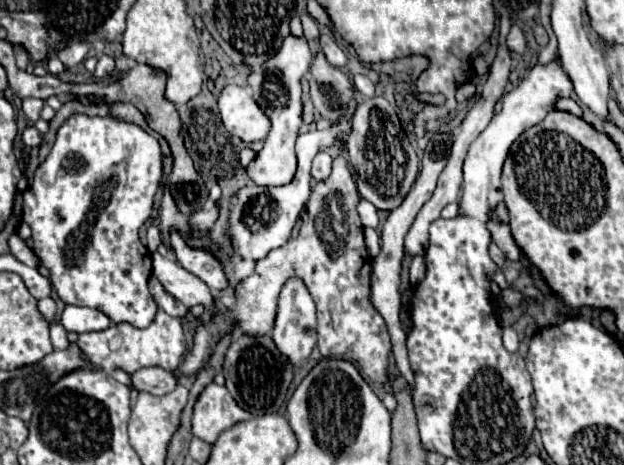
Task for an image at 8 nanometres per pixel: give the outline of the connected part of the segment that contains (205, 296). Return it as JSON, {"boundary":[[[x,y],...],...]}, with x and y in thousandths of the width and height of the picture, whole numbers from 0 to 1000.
{"boundary":[[[245,542],[242,555],[245,555],[245,589],[258,602],[268,628],[287,641],[300,662],[316,658],[316,654],[329,662],[345,658],[341,624],[325,602],[319,602],[313,589],[287,572],[287,563],[264,555],[255,542]]]}

